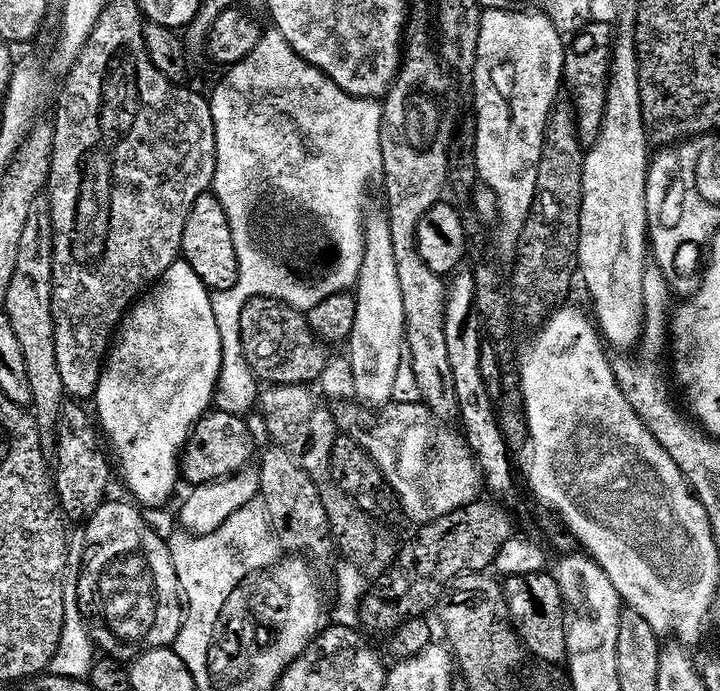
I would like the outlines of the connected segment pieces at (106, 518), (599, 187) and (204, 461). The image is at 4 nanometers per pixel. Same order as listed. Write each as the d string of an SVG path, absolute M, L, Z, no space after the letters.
M105 499L83 525L84 552L79 553L78 598L85 617L90 618L91 627L101 628L112 639L99 641L99 651L119 662L131 662L151 648L175 645L176 635L184 621L184 598L174 570L172 552L164 545L163 538L144 521L140 513L143 511L135 503L127 499L112 499Z
M617 31L612 42L612 57L608 67L608 90L606 94L606 106L604 107L604 118L598 138L593 142L591 148L584 153L584 165L582 166L582 210L580 211L580 233L578 234L578 276L584 279L584 288L592 299L592 306L596 310L595 323L603 339L616 347L616 350L632 350L636 343L641 343L644 331L644 269L646 261L650 256L650 237L648 234L648 211L646 210L646 182L648 181L648 166L650 163L650 137L644 130L644 119L642 118L642 102L638 94L638 54L636 53L636 33Z
M209 410L192 427L192 435L184 445L180 457L180 476L189 480L189 485L213 484L227 476L249 467L252 456L252 432L248 429L244 416L235 416L229 412Z

